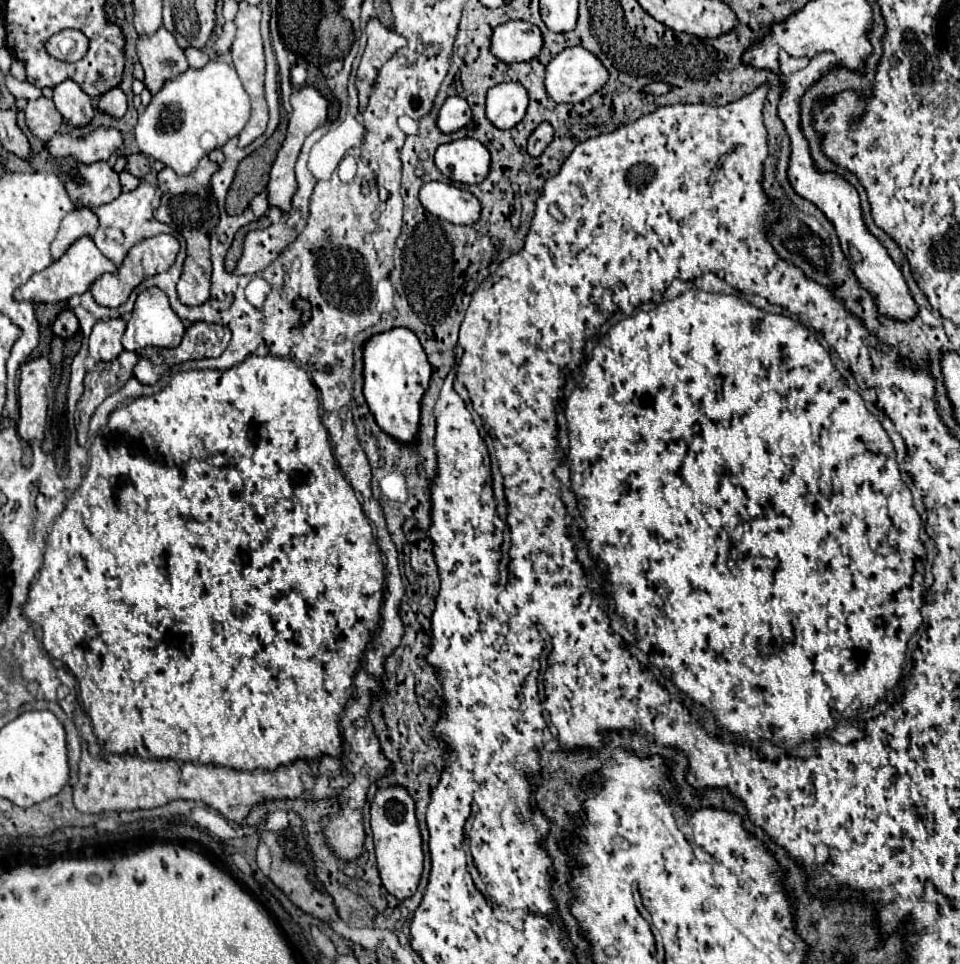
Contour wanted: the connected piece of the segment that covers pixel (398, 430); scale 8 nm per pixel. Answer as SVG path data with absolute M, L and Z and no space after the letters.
M391 328L363 344L363 396L377 424L399 442L413 442L419 428L421 398L429 388L431 366L419 338L409 328Z

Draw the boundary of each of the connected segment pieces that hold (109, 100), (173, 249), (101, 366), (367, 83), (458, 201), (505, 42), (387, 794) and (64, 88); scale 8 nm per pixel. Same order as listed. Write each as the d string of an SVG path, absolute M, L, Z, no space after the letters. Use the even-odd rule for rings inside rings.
M113 88L113 90L109 90L107 94L103 94L103 96L99 98L99 108L101 108L103 112L115 116L115 118L123 116L125 110L127 110L127 100L125 100L123 90L121 90L121 88Z
M159 234L159 236L151 236L151 238L145 238L145 240L137 242L129 250L129 254L125 256L121 268L117 268L115 274L105 274L99 280L95 280L95 284L91 286L91 294L95 296L95 302L99 306L105 306L105 308L119 308L121 304L127 302L131 290L135 286L139 286L145 278L151 278L159 272L165 272L175 262L177 252L179 252L179 242L171 234Z
M121 352L115 362L97 362L93 372L87 372L85 376L85 392L79 400L79 426L77 426L77 438L79 444L85 446L87 434L89 434L89 420L97 406L117 392L131 376L133 368L137 364L139 356L135 352Z
M371 18L367 22L367 48L363 52L359 70L357 70L357 94L359 94L359 110L363 112L367 108L367 100L369 94L373 90L377 72L381 70L381 66L399 50L407 44L407 40L403 36L399 36L397 32L385 28L377 18Z
M445 182L423 184L419 190L419 202L429 214L451 224L473 224L481 214L481 204L471 192Z
M511 20L497 26L491 34L491 54L501 62L527 62L541 52L543 38L535 24Z
M401 786L379 788L371 802L371 830L375 836L375 854L381 882L389 894L405 900L415 894L423 872L421 832L415 818L415 802Z
M71 78L63 80L53 88L53 102L63 114L65 122L71 126L89 124L93 118L93 100L87 96L77 82Z

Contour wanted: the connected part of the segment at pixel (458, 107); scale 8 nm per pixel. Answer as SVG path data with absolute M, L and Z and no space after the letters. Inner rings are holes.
M449 96L437 114L437 128L445 134L451 134L469 124L469 120L471 120L469 104L461 96Z

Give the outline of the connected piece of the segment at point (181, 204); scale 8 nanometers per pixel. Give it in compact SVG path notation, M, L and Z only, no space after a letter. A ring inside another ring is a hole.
M207 156L201 158L199 168L189 174L179 178L171 168L163 168L157 174L159 188L163 192L159 208L153 212L159 222L169 224L175 228L187 242L187 260L183 264L183 274L177 282L177 294L179 300L185 306L199 306L209 300L209 280L211 280L211 260L209 260L209 234L219 222L219 210L215 204L215 198L211 194L211 176L217 172L217 164L211 162Z

